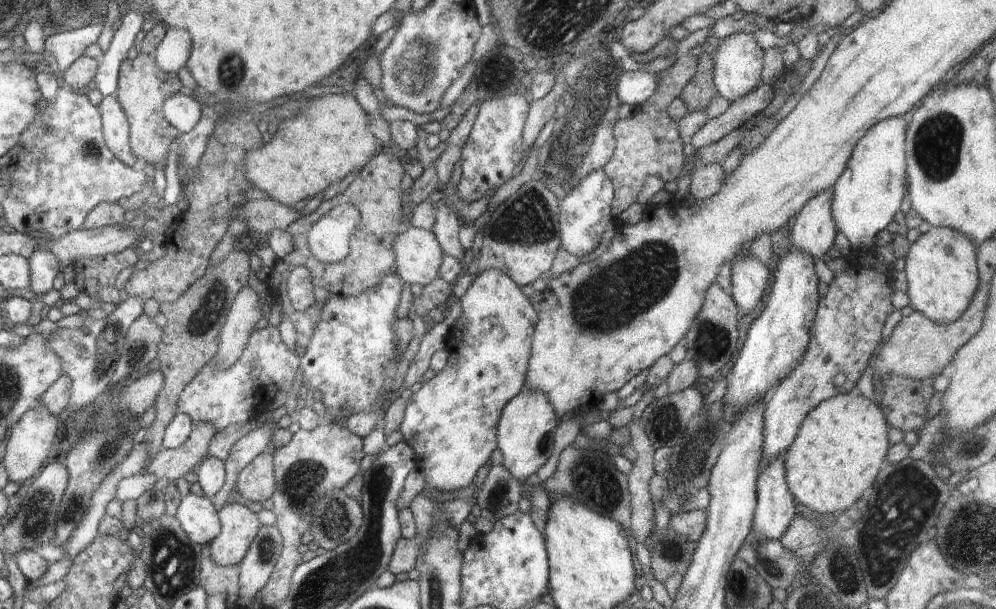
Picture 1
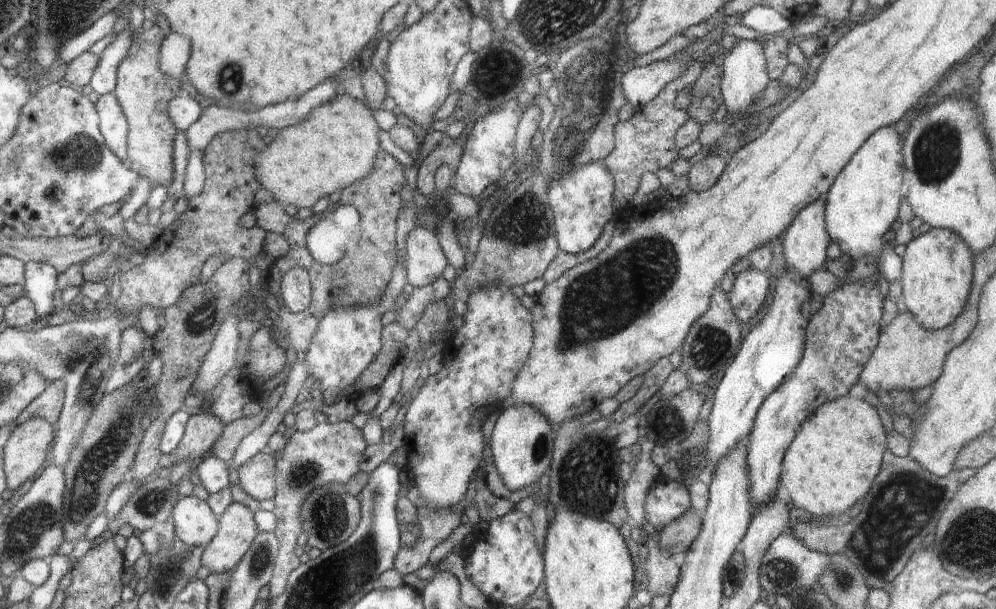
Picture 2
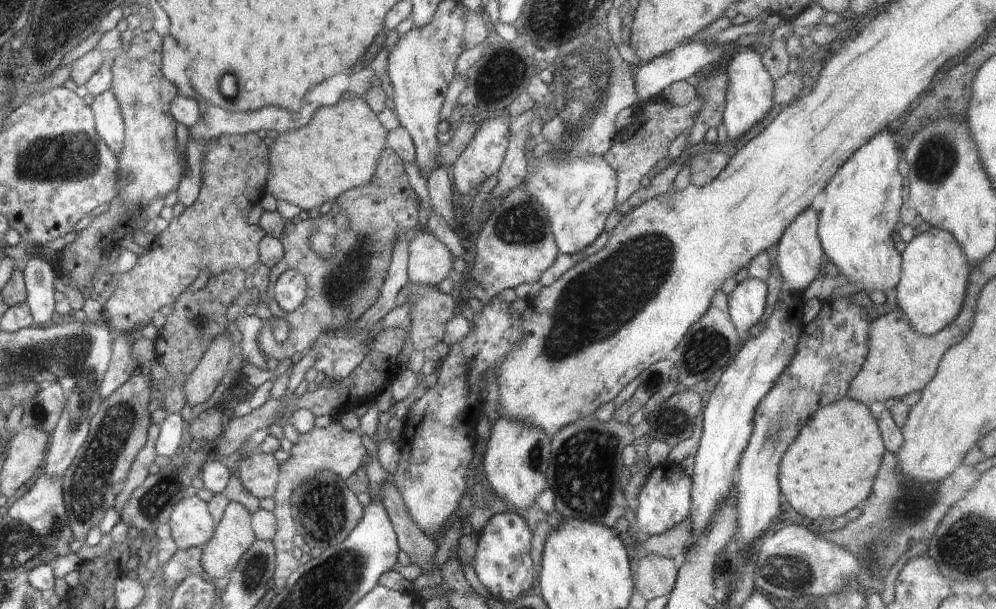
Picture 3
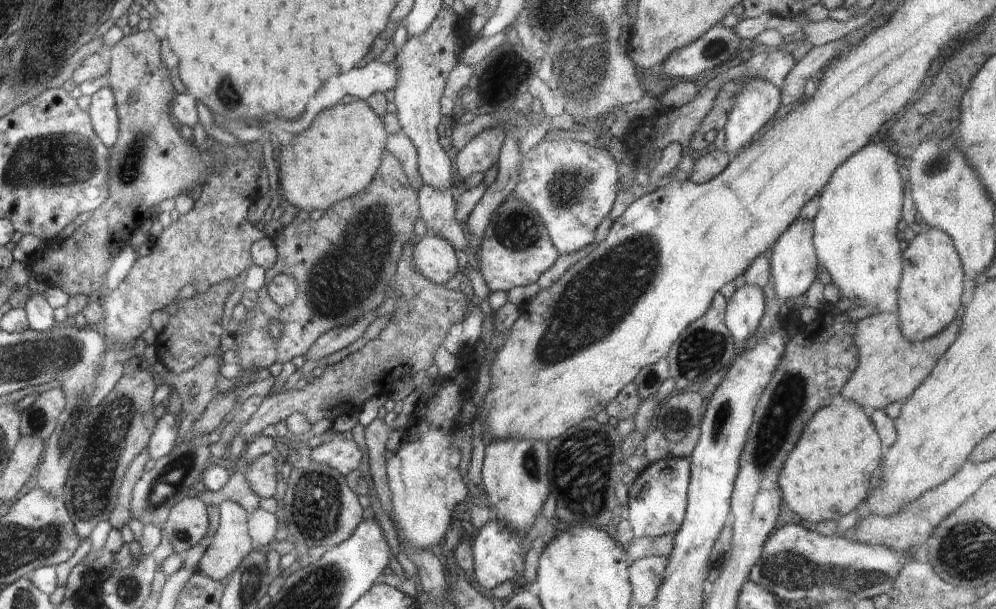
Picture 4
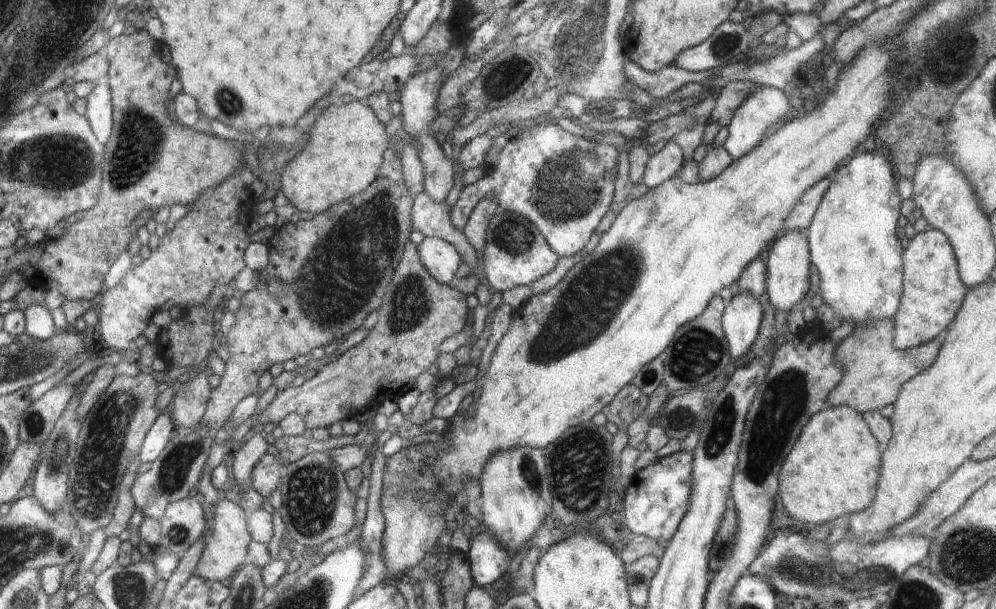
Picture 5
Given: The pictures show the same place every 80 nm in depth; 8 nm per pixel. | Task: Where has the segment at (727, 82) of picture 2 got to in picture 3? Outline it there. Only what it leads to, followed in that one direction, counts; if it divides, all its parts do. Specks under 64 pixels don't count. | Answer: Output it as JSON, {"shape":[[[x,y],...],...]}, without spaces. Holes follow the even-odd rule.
{"shape":[[[752,49],[738,52],[729,60],[726,70],[728,86],[723,112],[723,123],[727,128],[729,139],[727,149],[729,150],[738,138],[749,128],[755,126],[774,105],[773,84],[775,82],[763,65],[761,56],[755,49]]]}

